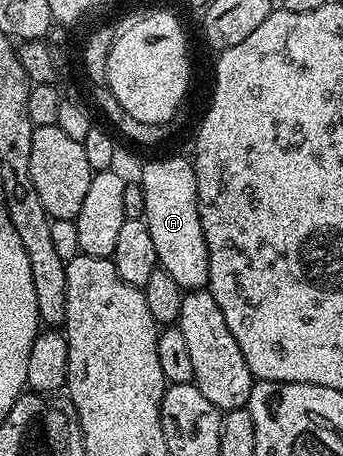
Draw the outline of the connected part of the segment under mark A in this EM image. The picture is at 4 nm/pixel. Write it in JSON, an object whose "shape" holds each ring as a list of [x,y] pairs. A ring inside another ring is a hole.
{"shape":[[[156,158],[145,164],[138,181],[146,196],[143,219],[154,239],[159,269],[170,272],[171,278],[185,292],[205,289],[208,285],[208,249],[198,212],[195,165],[184,158]]]}

